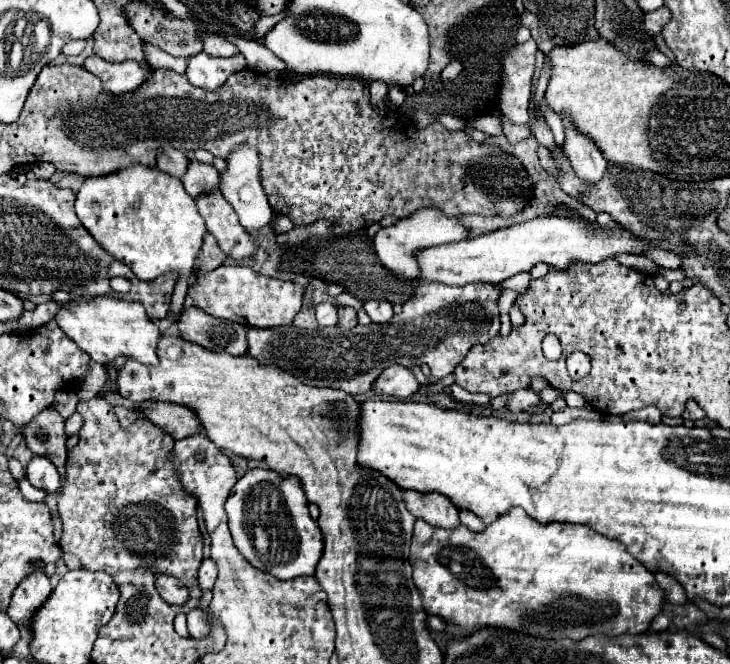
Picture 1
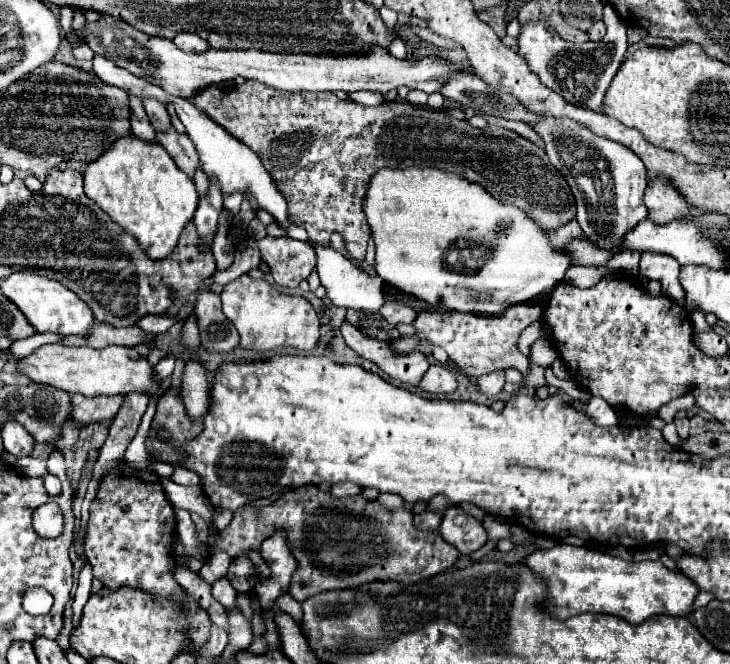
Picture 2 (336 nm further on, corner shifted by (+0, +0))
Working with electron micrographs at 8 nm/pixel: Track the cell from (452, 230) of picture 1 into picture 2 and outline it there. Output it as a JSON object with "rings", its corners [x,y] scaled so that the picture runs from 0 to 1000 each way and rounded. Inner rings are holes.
{"rings":[[[521,255],[521,261],[510,264],[504,279],[499,321],[515,366],[515,411],[529,426],[589,459],[652,474],[685,474],[699,459],[729,453],[740,441],[759,435],[773,423],[773,411],[781,402],[781,387],[759,372],[751,363],[748,348],[740,345],[715,315],[707,309],[690,309],[658,279],[603,255]]]}

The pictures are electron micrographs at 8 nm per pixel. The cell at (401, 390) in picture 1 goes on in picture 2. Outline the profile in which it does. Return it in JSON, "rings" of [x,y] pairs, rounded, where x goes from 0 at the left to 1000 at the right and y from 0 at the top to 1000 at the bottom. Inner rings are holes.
{"rings":[[[592,550],[573,583],[578,589],[586,589],[586,592],[597,592],[597,595],[611,592],[614,595],[614,592],[622,592],[627,586],[627,574],[625,574],[625,565],[614,553]]]}

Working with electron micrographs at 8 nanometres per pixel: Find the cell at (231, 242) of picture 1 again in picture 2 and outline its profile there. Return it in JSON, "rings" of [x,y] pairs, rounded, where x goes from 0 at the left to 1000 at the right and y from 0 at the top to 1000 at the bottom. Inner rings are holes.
{"rings":[[[238,191],[227,194],[225,200],[214,200],[214,212],[225,218],[225,224],[236,233],[241,248],[258,264],[266,267],[266,255],[271,248],[271,230],[255,200],[244,200]]]}

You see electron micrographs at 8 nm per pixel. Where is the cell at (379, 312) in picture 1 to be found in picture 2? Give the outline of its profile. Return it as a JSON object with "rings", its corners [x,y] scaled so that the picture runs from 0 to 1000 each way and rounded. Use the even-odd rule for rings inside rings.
{"rings":[[[529,453],[526,462],[519,468],[523,477],[534,486],[534,489],[545,489],[545,486],[567,486],[573,477],[573,468],[564,465],[562,459],[542,453]]]}

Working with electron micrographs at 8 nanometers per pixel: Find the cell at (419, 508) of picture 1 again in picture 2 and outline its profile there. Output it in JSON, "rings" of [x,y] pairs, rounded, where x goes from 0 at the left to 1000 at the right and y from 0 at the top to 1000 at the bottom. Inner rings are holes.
{"rings":[[[630,764],[611,767],[611,776],[603,788],[603,803],[608,815],[622,821],[633,836],[644,836],[655,830],[668,815],[668,806],[660,788]]]}

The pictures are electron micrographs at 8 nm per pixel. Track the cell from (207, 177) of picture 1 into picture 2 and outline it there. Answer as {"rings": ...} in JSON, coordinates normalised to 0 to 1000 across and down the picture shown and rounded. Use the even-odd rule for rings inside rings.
{"rings":[[[195,149],[197,155],[197,164],[200,164],[200,173],[205,176],[205,185],[211,194],[230,194],[236,185],[233,185],[233,176],[230,176],[230,167],[225,161],[225,155],[214,152],[214,149]]]}

